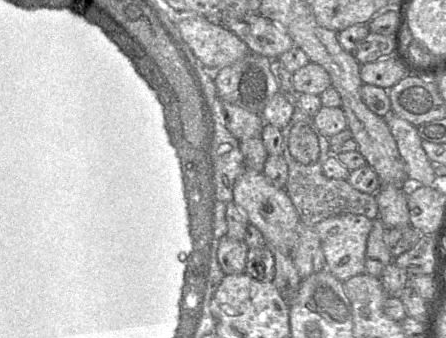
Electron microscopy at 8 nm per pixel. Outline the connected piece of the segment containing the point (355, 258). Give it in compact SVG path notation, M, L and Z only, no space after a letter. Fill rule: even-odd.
M340 214L326 218L313 226L324 255L325 269L340 281L365 272L365 251L373 221L363 215Z

